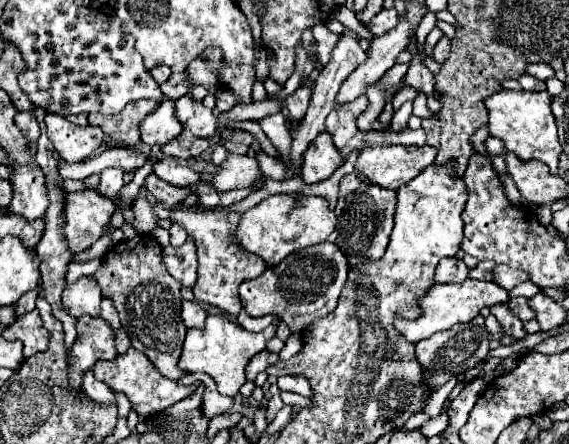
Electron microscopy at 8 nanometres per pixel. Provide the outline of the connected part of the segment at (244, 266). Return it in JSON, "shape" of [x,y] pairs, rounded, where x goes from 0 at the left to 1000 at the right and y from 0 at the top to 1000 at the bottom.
{"shape":[[[309,468],[299,482],[302,500],[323,509],[330,518],[330,527],[341,536],[344,559],[348,559],[348,631],[341,640],[341,667],[348,680],[369,685],[387,694],[390,703],[397,703],[401,712],[415,716],[418,703],[425,698],[425,685],[415,685],[415,653],[418,644],[436,631],[436,626],[453,626],[453,617],[460,617],[467,608],[467,590],[422,559],[411,532],[411,500],[418,500],[422,482],[404,482],[397,473],[366,473],[366,477],[351,477],[344,468]]]}

